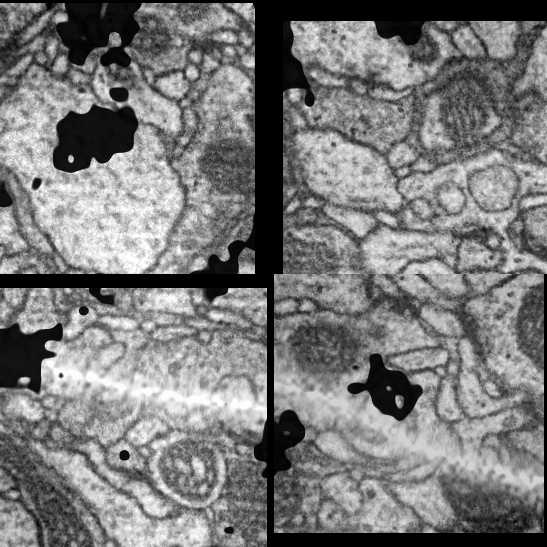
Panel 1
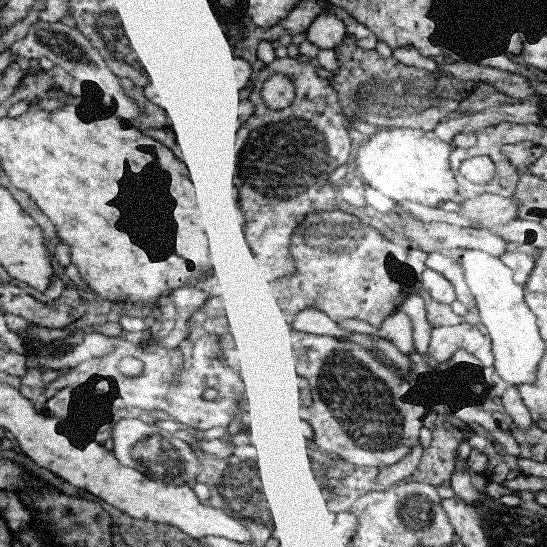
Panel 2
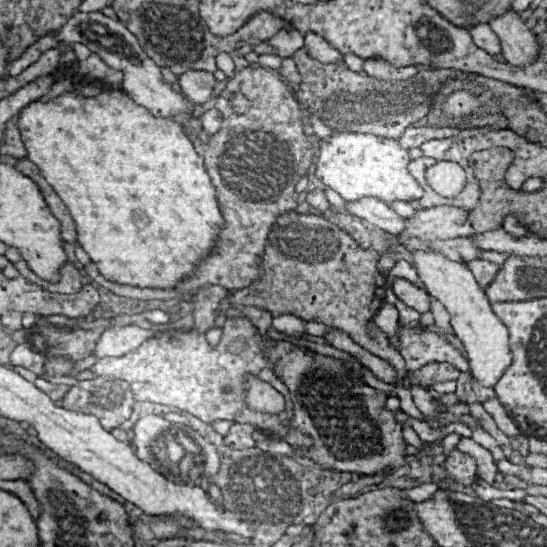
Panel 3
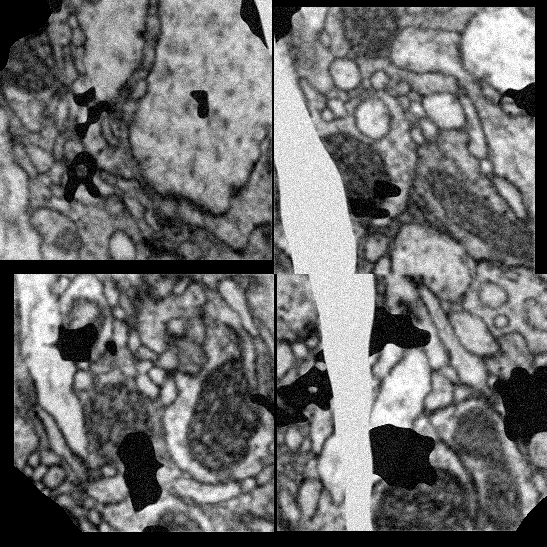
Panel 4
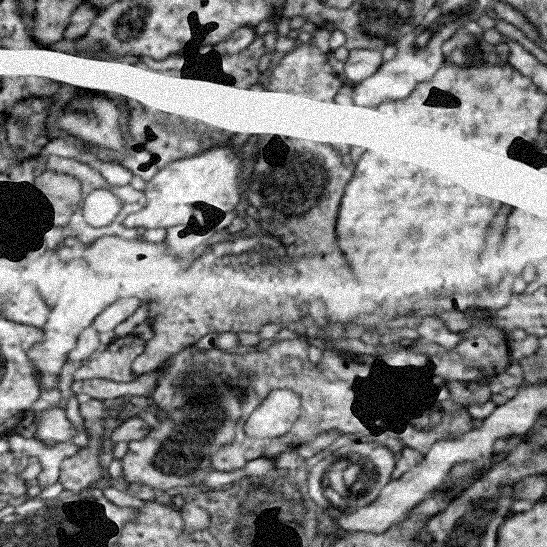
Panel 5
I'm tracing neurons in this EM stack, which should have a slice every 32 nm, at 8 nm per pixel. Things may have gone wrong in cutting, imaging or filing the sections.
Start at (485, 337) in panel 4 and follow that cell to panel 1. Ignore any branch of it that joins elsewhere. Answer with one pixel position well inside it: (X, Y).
(385, 253)

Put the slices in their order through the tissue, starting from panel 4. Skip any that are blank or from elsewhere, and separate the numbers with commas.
4, 2, 3, 5, 1

